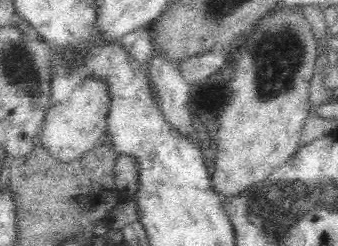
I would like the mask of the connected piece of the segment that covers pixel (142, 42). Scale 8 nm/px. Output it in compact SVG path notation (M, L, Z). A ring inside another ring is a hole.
M149 28L140 29L132 32L132 34L128 34L128 36L121 40L120 44L123 50L132 56L132 59L136 60L136 63L140 65L140 69L142 69L142 73L146 77L150 99L162 114L162 99L159 95L158 87L151 77L151 64L155 57L152 36L153 33Z

